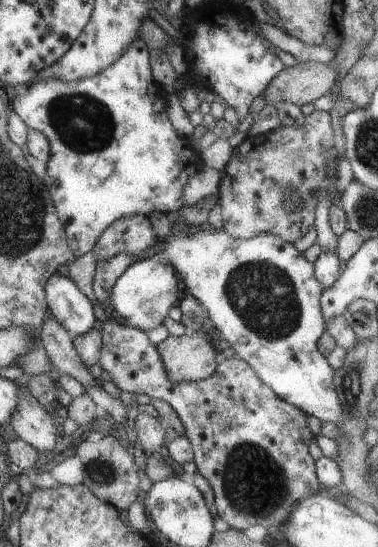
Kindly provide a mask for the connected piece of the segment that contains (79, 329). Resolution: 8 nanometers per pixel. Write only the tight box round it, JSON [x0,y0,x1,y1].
[44,275,93,336]

